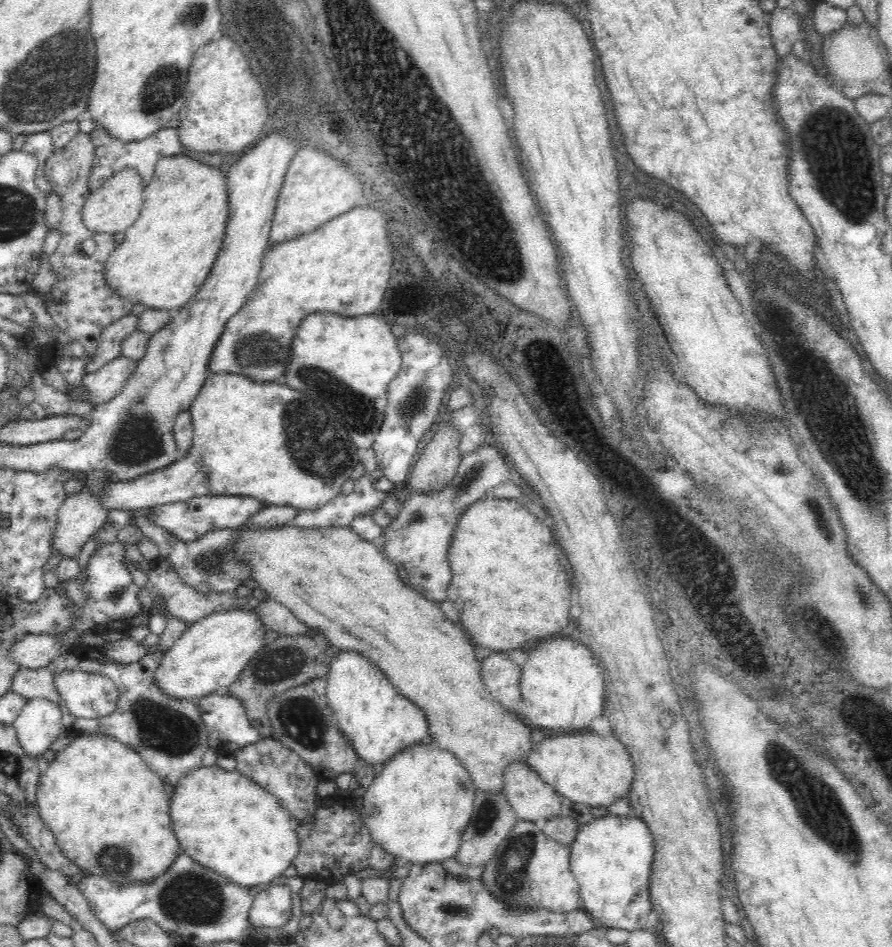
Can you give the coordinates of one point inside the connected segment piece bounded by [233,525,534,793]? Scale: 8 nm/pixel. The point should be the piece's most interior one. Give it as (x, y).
(337, 583)

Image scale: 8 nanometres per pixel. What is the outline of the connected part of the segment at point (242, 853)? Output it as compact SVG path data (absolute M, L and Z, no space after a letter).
M218 765L200 766L180 778L169 803L173 830L182 854L198 864L211 868L230 882L243 887L273 883L284 870L292 866L298 855L300 840L293 817L279 804L279 800L236 769L226 771Z

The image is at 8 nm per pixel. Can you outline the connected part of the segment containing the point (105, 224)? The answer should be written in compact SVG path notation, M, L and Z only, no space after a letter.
M125 168L117 171L114 176L92 191L84 203L81 217L90 232L113 235L126 232L131 224L139 217L143 200L143 184L141 176L135 168Z

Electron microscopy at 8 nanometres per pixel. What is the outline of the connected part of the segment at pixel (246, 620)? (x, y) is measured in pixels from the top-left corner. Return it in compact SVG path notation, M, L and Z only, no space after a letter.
M254 603L240 609L228 609L226 612L208 614L189 625L188 630L162 653L158 668L154 672L154 683L168 698L201 699L204 695L226 691L237 680L242 670L248 666L252 656L264 646L267 629L264 628L258 613L254 611Z

